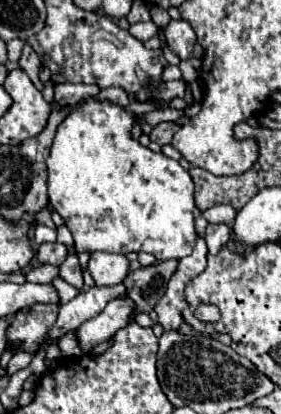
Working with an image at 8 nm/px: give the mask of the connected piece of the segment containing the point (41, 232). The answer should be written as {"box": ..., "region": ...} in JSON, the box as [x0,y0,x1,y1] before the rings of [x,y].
{"box":[35,226,57,244],"region":[[[37,226],[35,228],[35,242],[37,244],[43,244],[43,242],[53,242],[57,236],[55,236],[55,230],[51,230],[51,228],[47,228],[47,226]]]}

